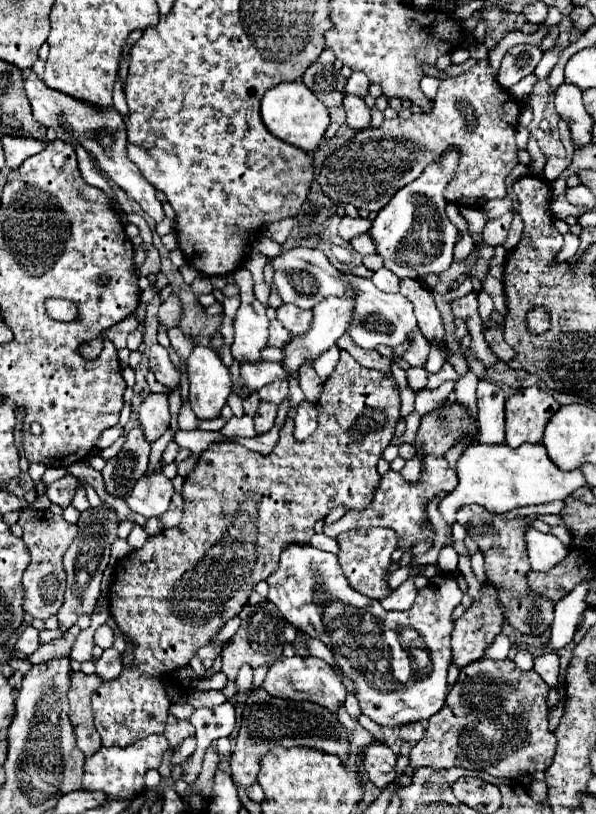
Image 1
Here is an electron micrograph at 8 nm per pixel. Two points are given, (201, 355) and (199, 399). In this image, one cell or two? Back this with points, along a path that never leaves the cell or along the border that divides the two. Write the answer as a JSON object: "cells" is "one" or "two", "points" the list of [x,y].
{"cells":"one","points":[[209,363]]}

